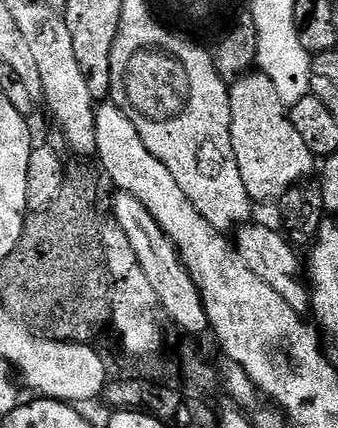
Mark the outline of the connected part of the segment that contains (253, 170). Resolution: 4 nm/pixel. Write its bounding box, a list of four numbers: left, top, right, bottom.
[229,70,317,202]

